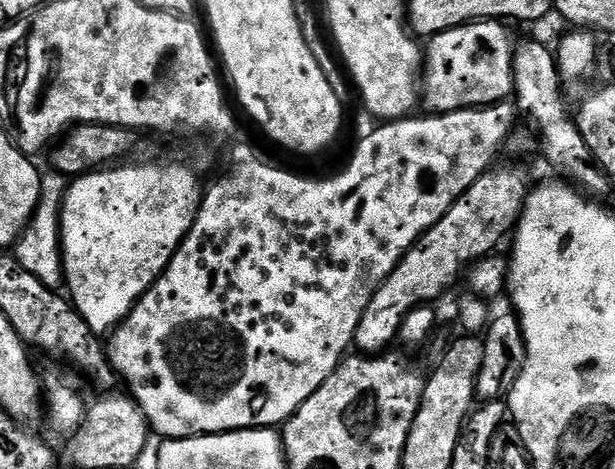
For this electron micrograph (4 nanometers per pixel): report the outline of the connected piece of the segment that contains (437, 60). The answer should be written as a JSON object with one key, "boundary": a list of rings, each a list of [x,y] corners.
{"boundary":[[[480,20],[467,22],[464,26],[454,26],[443,30],[440,34],[430,35],[428,46],[425,46],[425,61],[421,66],[421,102],[428,106],[431,114],[448,114],[458,110],[474,110],[476,106],[493,106],[497,102],[506,102],[512,97],[515,78],[511,75],[511,58],[515,55],[516,39],[511,39],[511,34],[506,30],[504,23],[499,20]]]}

